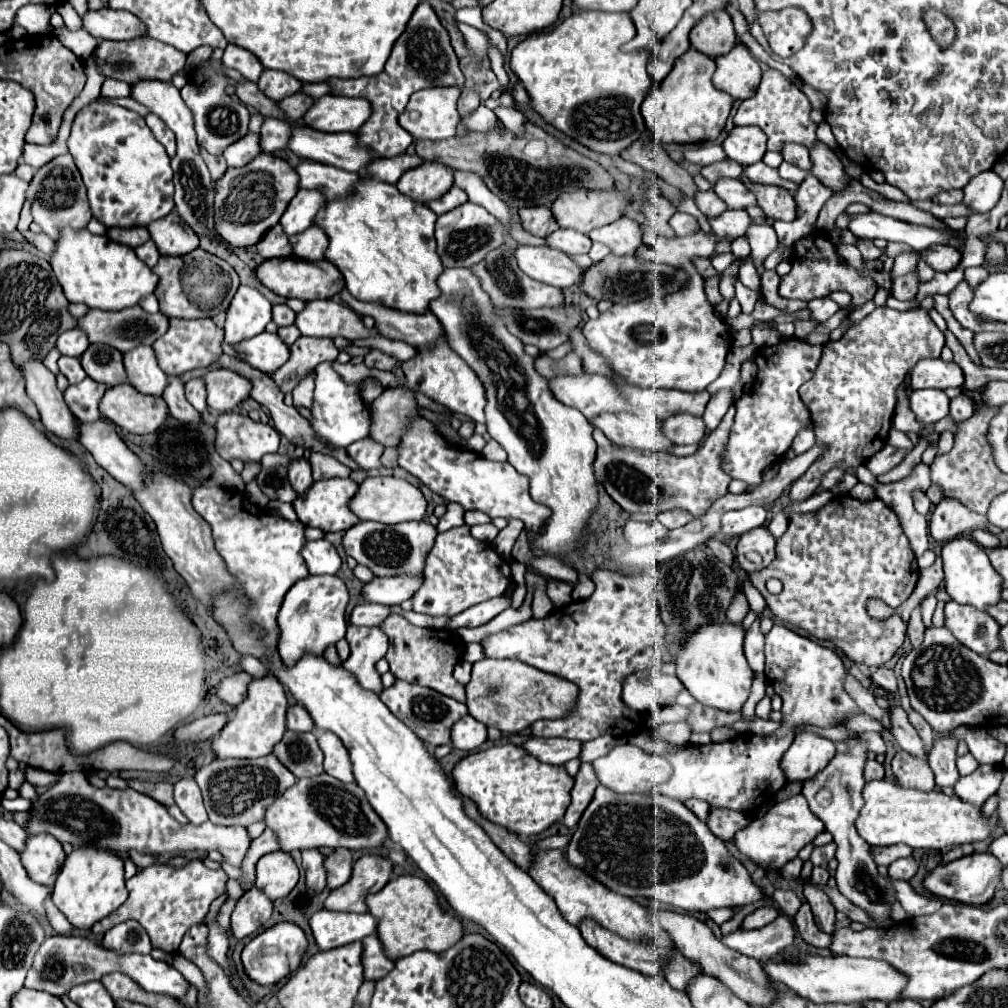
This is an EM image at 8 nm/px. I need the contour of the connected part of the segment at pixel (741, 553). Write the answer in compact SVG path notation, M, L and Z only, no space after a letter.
M766 526L742 534L736 546L738 566L748 574L766 568L774 560L774 544L776 540Z

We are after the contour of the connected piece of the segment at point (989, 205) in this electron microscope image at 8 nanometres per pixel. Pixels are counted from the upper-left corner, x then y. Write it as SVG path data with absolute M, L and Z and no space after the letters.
M982 172L974 176L964 188L964 204L974 212L990 212L1000 200L1004 180L994 172Z

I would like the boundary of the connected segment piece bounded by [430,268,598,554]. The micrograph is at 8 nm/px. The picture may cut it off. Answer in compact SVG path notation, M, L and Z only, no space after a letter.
M444 268L444 272L438 276L438 288L442 290L442 294L434 302L430 302L430 310L442 322L450 348L460 354L460 358L476 372L486 388L488 434L506 450L508 462L530 480L532 498L552 510L550 520L534 536L534 548L548 554L568 554L576 548L588 524L590 512L596 508L598 502L598 488L592 470L592 462L596 458L592 424L584 418L584 414L572 410L570 406L564 406L554 398L548 380L534 370L534 358L528 356L524 352L524 344L518 342L518 338L514 338L506 330L506 326L502 326L502 318L494 314L494 304L490 296L482 290L478 276L472 274L470 268Z

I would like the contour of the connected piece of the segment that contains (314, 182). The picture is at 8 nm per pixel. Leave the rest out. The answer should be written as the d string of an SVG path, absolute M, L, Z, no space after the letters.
M304 160L296 166L298 174L298 186L306 190L320 190L326 200L344 198L354 190L354 184L358 182L356 172L340 170L330 164L318 164L314 160Z

